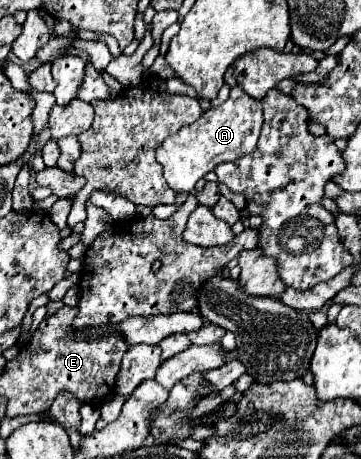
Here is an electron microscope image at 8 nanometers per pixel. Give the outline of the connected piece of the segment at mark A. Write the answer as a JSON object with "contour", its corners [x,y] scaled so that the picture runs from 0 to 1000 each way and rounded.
{"contour":[[[645,187],[640,192],[640,205],[634,214],[596,240],[573,240],[557,248],[557,257],[524,275],[507,275],[490,292],[468,296],[435,327],[435,353],[452,362],[452,383],[468,401],[468,410],[479,410],[485,418],[512,418],[524,423],[524,414],[540,410],[546,392],[562,388],[573,375],[584,375],[601,357],[612,353],[640,353],[684,331],[695,331],[706,322],[706,309],[717,301],[717,288],[723,288],[723,275],[729,275],[729,235],[723,235],[723,222],[695,214],[690,205],[673,200],[668,187]]]}

